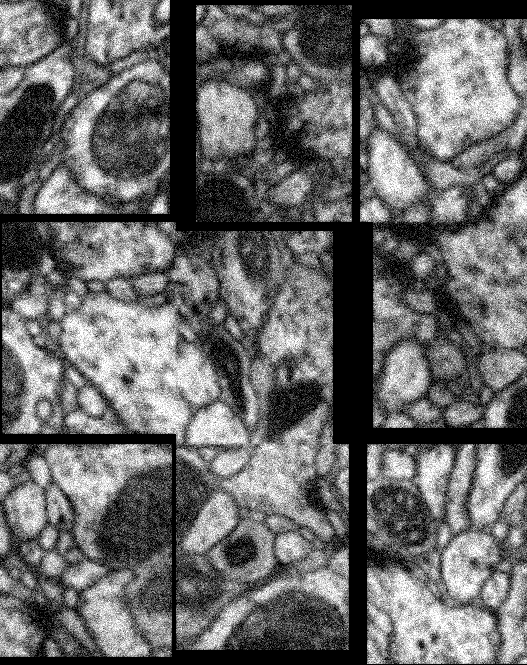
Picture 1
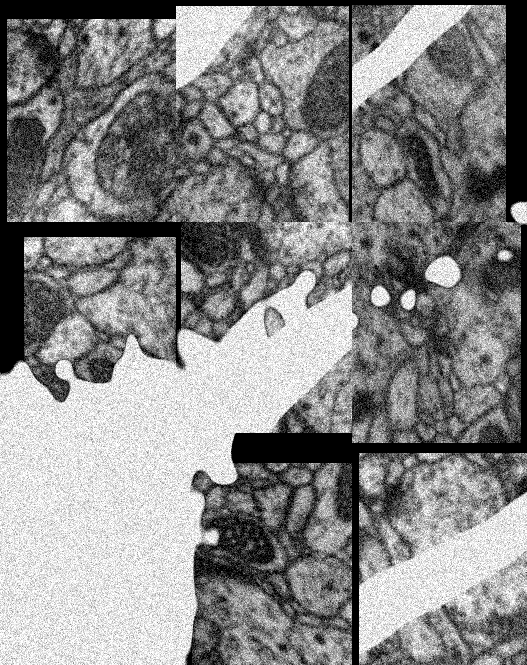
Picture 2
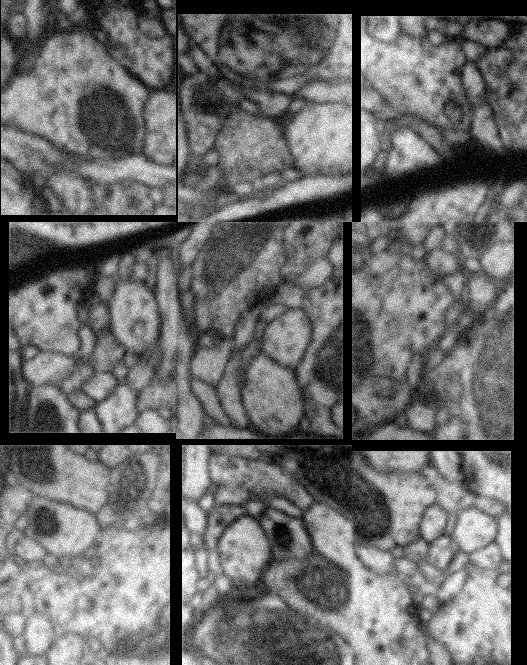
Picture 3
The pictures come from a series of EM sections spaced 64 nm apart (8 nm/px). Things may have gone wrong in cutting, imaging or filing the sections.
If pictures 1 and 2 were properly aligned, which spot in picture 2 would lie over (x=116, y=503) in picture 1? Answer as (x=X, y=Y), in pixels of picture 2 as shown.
(x=312, y=83)

